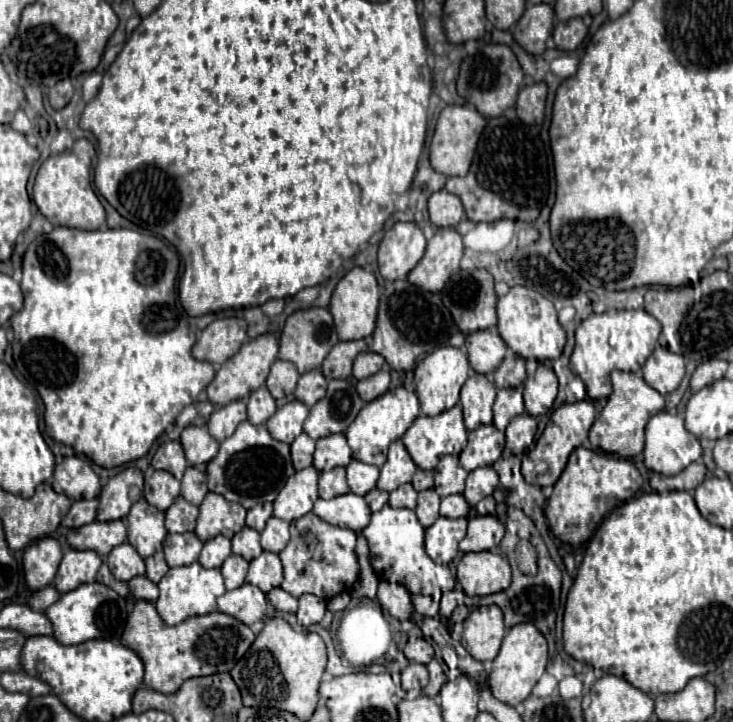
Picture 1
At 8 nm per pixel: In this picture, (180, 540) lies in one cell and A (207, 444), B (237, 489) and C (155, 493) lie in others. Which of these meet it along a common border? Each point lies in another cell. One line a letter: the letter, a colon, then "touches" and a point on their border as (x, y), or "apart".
A: apart
B: apart
C: apart

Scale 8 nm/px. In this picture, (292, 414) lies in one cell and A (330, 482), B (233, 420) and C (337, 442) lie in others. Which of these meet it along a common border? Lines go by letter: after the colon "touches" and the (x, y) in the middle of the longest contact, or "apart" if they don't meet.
A: apart
B: apart
C: apart

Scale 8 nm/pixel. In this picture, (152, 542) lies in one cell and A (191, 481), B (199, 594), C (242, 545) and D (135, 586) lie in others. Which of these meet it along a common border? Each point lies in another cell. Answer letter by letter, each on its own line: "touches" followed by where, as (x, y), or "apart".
A: apart
B: apart
C: apart
D: apart

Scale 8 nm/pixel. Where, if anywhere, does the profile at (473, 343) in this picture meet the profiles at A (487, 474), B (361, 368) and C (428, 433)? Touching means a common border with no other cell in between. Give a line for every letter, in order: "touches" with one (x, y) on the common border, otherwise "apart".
A: apart
B: apart
C: apart

